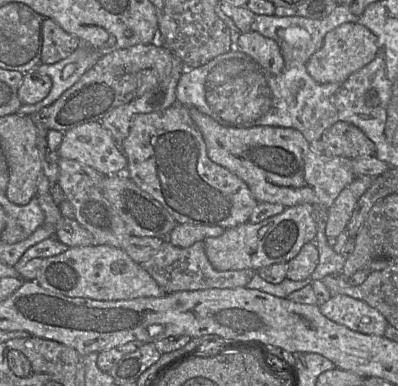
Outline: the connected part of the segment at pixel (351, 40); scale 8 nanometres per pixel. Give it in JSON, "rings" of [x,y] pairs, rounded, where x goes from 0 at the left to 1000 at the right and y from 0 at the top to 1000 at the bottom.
{"rings":[[[899,57],[864,60],[817,91],[807,124],[779,148],[769,179],[796,215],[859,215],[884,189],[930,163],[947,130],[947,98],[925,73]]]}

